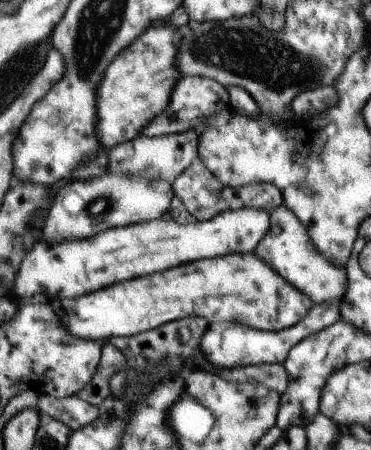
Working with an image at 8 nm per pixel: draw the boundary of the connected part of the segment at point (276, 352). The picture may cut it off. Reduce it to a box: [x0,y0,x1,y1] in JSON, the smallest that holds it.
[199,304,340,369]

